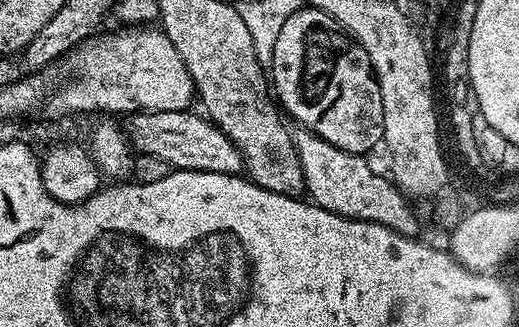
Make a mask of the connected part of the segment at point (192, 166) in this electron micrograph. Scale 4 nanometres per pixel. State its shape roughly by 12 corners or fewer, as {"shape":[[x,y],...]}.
{"shape":[[127,115],[131,149],[172,170],[240,174],[238,148],[207,117]]}

